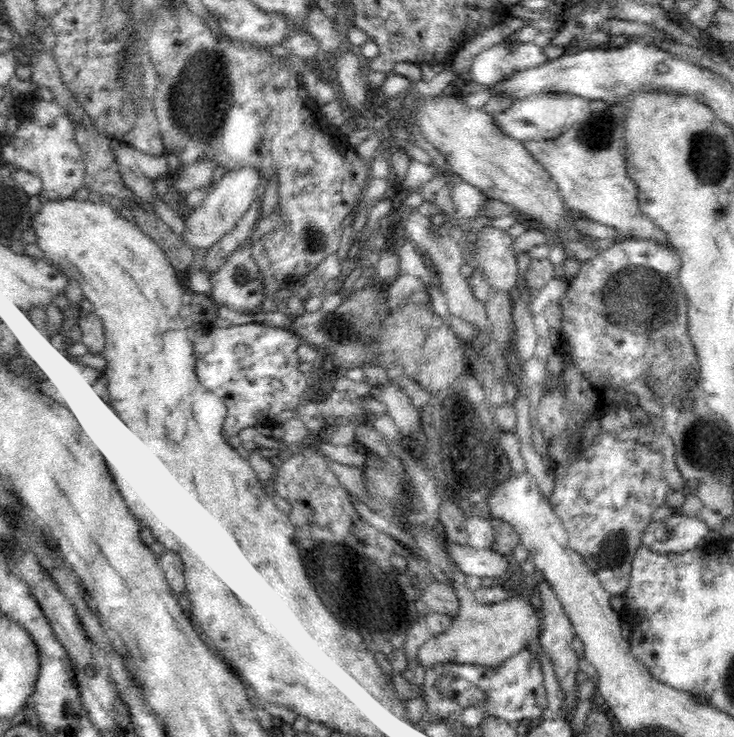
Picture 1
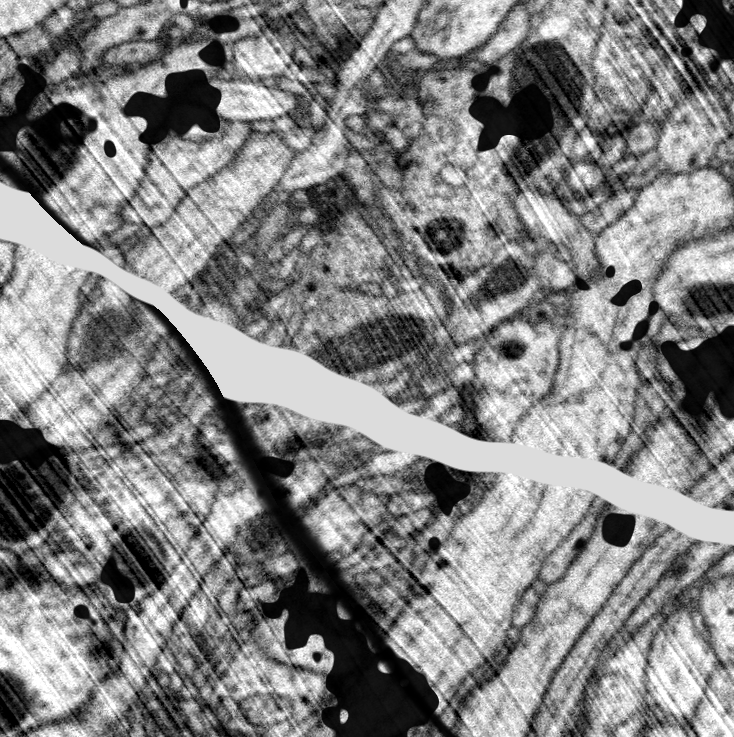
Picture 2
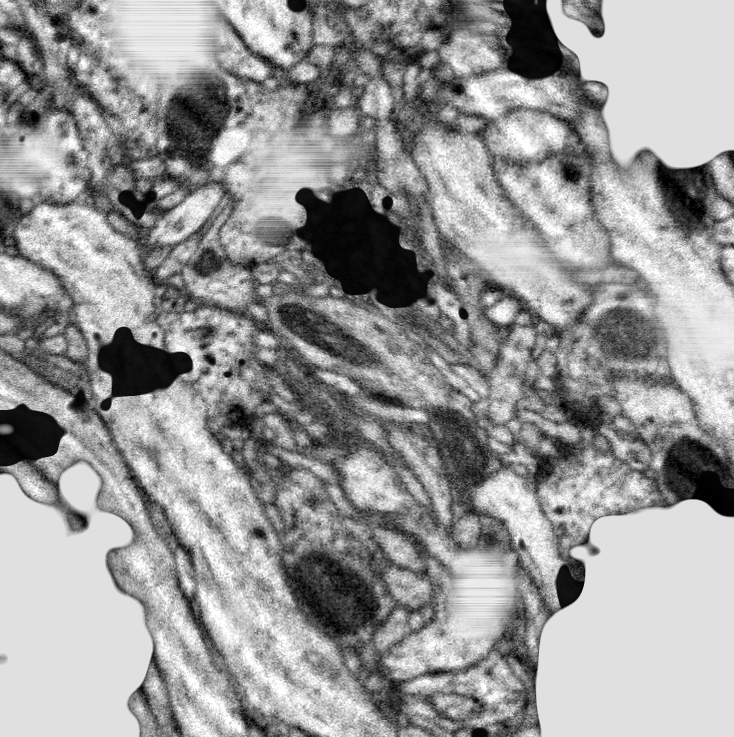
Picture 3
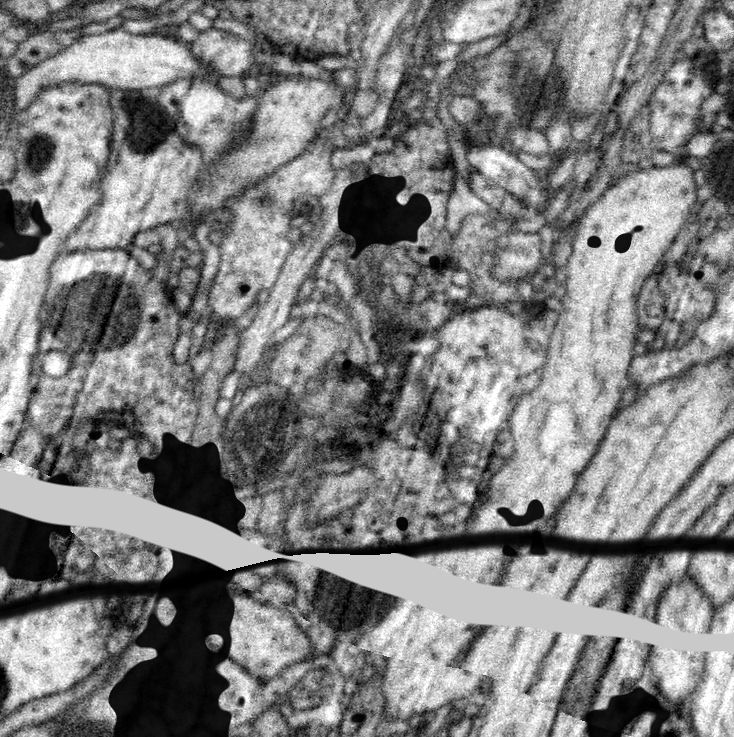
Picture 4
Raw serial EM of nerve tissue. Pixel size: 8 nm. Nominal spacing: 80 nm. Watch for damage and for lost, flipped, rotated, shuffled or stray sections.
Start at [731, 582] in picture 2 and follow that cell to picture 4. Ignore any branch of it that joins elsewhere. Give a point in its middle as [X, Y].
[723, 565]

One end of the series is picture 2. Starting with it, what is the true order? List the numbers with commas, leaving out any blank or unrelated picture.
2, 3, 1, 4

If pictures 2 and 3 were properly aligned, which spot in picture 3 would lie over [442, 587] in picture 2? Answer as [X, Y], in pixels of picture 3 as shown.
[258, 555]

